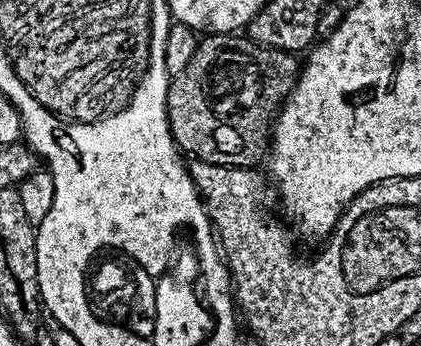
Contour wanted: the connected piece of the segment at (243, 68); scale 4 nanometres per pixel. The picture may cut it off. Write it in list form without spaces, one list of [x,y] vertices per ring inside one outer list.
[[[235,33],[201,37],[190,64],[186,64],[182,72],[171,75],[168,83],[168,127],[177,147],[185,155],[192,154],[188,156],[197,162],[252,168],[263,158],[265,161],[270,150],[270,127],[300,77],[301,63],[298,58],[296,62],[296,58],[295,53],[269,50],[266,46],[257,46],[251,38]]]

